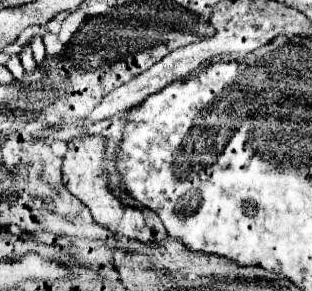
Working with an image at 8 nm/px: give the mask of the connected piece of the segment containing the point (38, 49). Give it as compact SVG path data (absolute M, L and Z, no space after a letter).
M33 36L29 46L31 46L31 50L33 50L33 58L35 58L35 62L37 62L37 64L41 64L41 60L45 58L45 46L43 46L41 36Z

